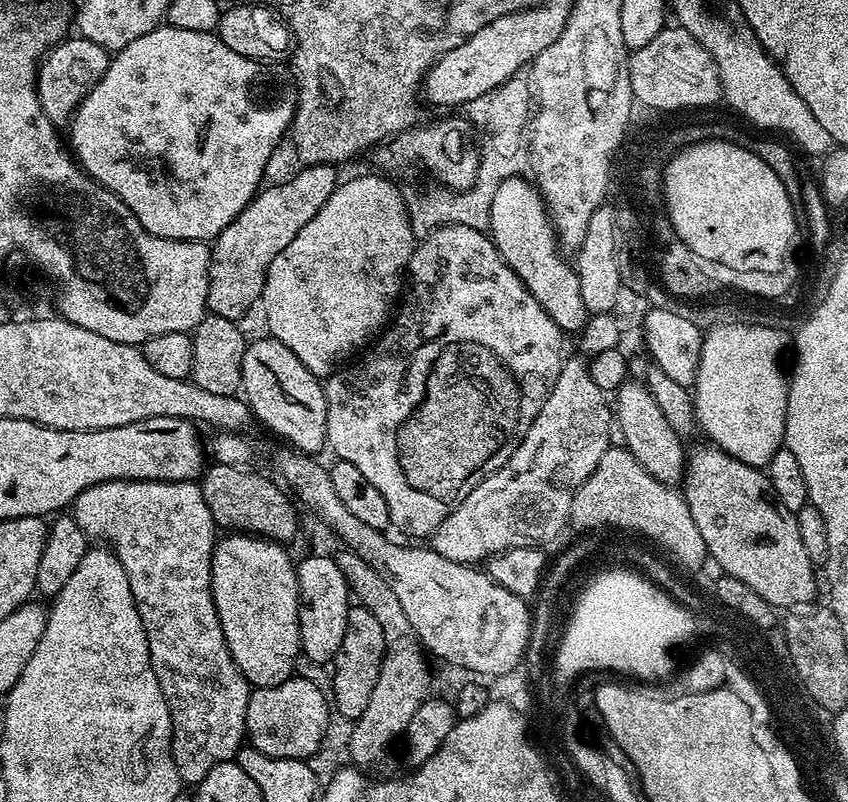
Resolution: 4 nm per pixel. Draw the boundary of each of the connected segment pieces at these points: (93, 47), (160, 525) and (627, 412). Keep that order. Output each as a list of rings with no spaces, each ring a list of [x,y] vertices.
[[[76,34],[74,38],[65,38],[55,45],[40,61],[36,74],[36,89],[42,102],[42,110],[46,110],[46,118],[57,126],[67,125],[75,116],[80,104],[90,90],[106,74],[110,54],[98,42],[90,42],[85,36]]]
[[[107,480],[82,490],[71,502],[70,515],[93,541],[107,542],[118,562],[122,562],[122,570],[126,570],[130,594],[134,594],[134,606],[146,630],[150,662],[172,715],[174,766],[178,766],[185,785],[198,785],[214,766],[235,761],[236,753],[245,743],[243,720],[250,691],[248,679],[226,646],[214,610],[212,555],[218,527],[200,485],[191,480]]]
[[[625,382],[614,392],[614,424],[618,429],[618,436],[622,439],[623,447],[628,449],[634,458],[658,482],[669,486],[676,486],[684,479],[686,471],[686,444],[678,434],[674,434],[670,422],[666,422],[665,415],[654,402],[647,384],[643,382]]]

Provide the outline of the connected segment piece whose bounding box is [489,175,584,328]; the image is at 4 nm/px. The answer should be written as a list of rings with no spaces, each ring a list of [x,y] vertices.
[[[521,175],[508,176],[494,192],[490,220],[489,233],[500,256],[518,274],[520,281],[556,324],[567,327],[569,310],[583,311],[584,303],[573,265],[560,256],[555,228],[539,189]]]

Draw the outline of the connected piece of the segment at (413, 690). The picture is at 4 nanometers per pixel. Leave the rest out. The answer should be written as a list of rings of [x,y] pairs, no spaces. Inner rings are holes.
[[[397,643],[385,655],[382,662],[382,670],[378,674],[378,682],[374,685],[374,694],[370,694],[370,702],[366,705],[366,710],[362,710],[362,714],[351,725],[352,733],[348,736],[348,744],[346,740],[346,752],[347,755],[348,752],[352,755],[351,763],[359,766],[361,769],[368,770],[371,764],[378,763],[387,754],[388,747],[395,740],[397,743],[403,737],[410,718],[414,718],[414,710],[418,710],[418,706],[422,706],[422,702],[429,699],[430,692],[428,692],[428,687],[432,684],[432,676],[428,673],[429,657],[415,643],[412,643],[413,645],[408,643]]]

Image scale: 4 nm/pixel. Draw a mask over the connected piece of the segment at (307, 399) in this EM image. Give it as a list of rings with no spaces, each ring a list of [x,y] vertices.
[[[271,338],[256,340],[247,345],[242,358],[242,382],[240,383],[243,399],[247,400],[252,415],[260,420],[276,436],[285,440],[284,444],[291,446],[295,451],[305,454],[316,454],[321,447],[325,447],[328,435],[326,434],[326,394],[321,377],[315,376],[302,362],[298,362],[298,354],[282,342]]]

